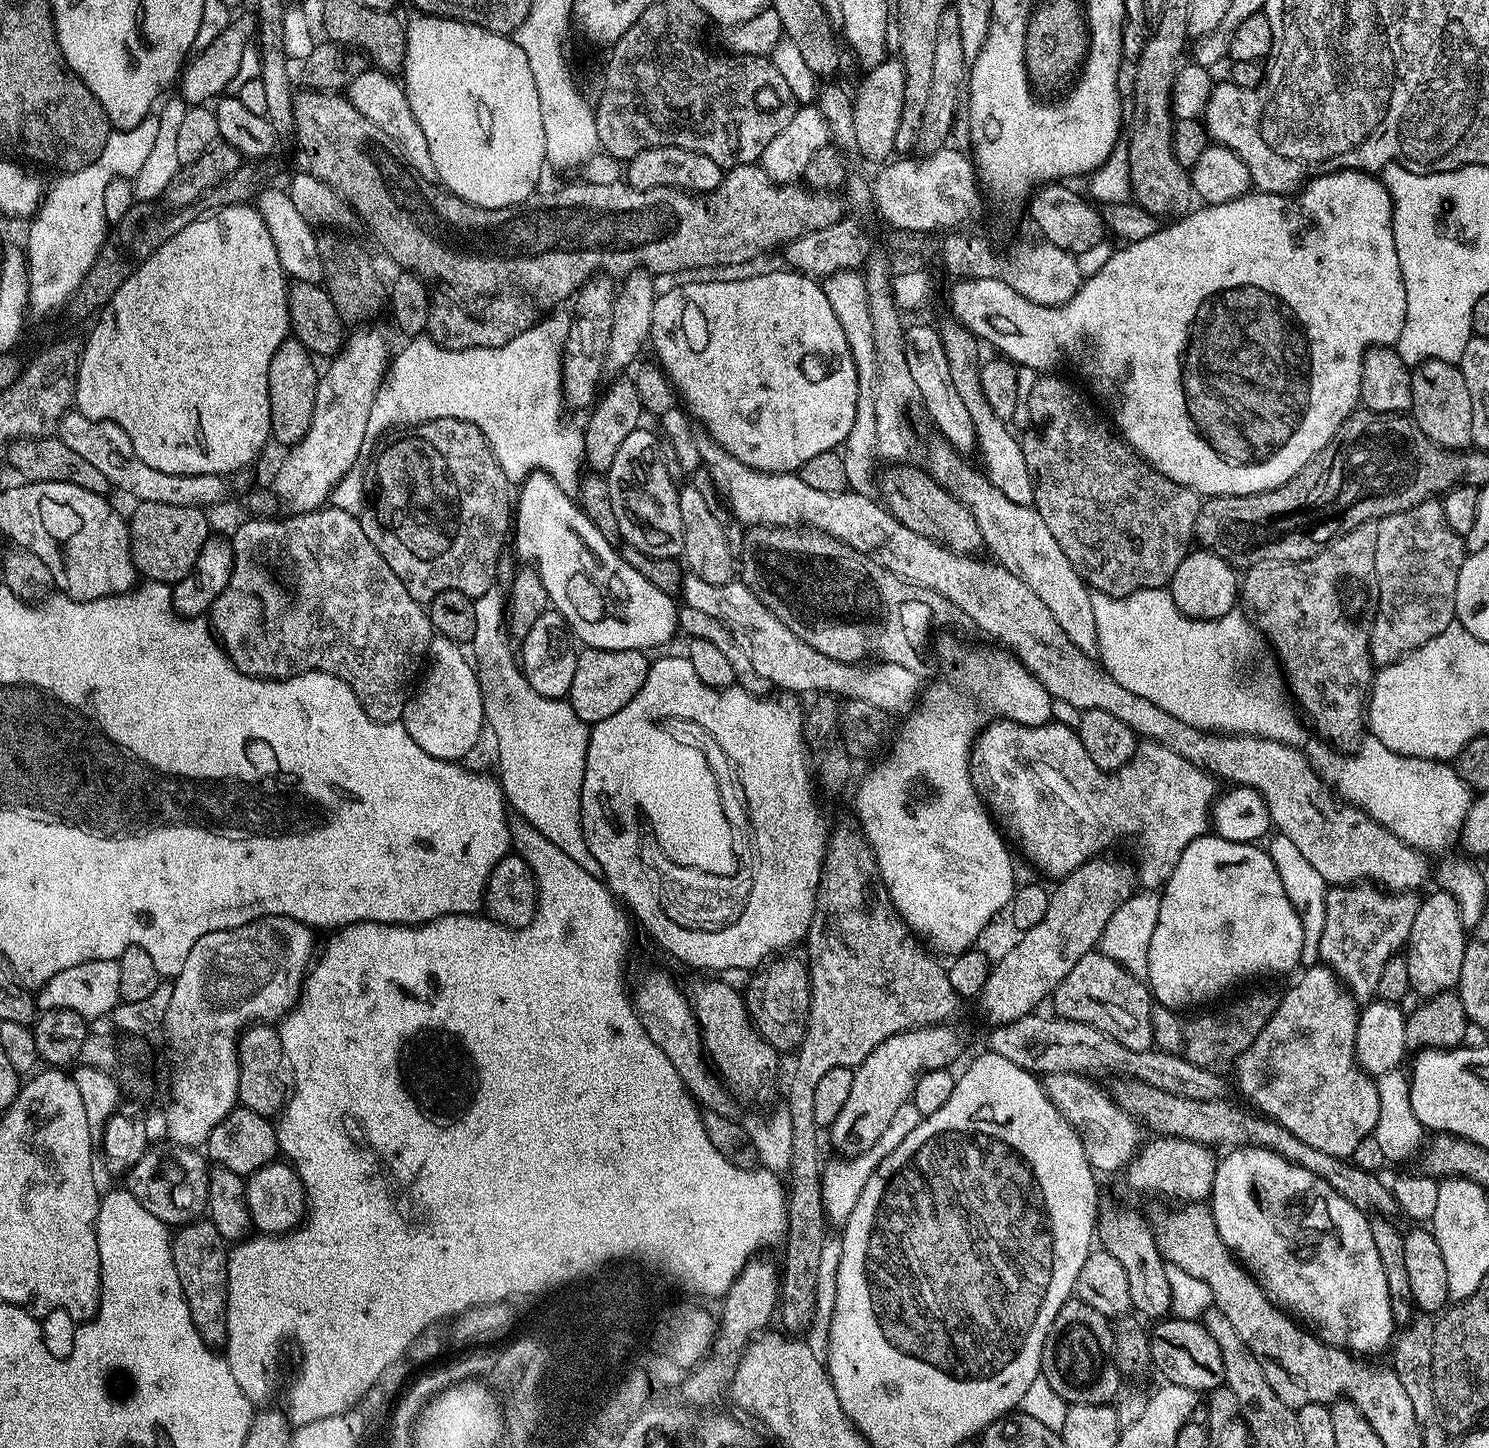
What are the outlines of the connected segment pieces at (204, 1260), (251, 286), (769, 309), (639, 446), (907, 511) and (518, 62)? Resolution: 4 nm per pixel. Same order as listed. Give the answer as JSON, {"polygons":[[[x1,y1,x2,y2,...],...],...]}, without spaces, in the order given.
{"polygons":[[[197,1218,179,1225,172,1236,174,1270,178,1270,178,1282,182,1282,184,1301,198,1334,202,1334,202,1338,210,1346,223,1345,228,1339,226,1314,229,1251,229,1245,208,1218]],[[239,204,238,206,230,206,223,208,217,212,213,212,207,216,201,216,199,220,190,222,190,226,186,226,182,230,178,230,178,234,174,234,169,240,160,247,154,254,150,254,150,258,146,258,146,262,142,262,142,266,138,266,138,270,134,270,134,274,130,274,130,278,121,280,112,293,110,299,105,303,102,311,99,313,100,321,92,328,92,333,88,336,88,341,83,341,82,351,80,354,80,369,76,375,76,398,75,407,82,413,86,414,86,418,91,420,99,420,101,422,109,422,113,420,116,424,121,424,128,431,128,436,132,439,134,447,134,455,142,462,146,462,146,466,154,466,154,470,163,470,166,474,214,474,216,476,224,476,228,472,236,472,239,468,244,468,260,451,264,448,264,443,269,443,272,427,270,426,270,394,268,393,268,371,270,370,270,358,274,358,274,354,278,350,278,346,282,346,282,342,289,339,290,325,288,323,288,289,290,287,289,277,284,275,284,267,278,262,278,250,274,246,274,238,270,238,270,230,266,230,266,222,262,222,262,218,256,213,252,204]],[[799,270,787,271,764,272,761,276,748,276,745,280,700,280,697,284,680,284,669,292,661,291,657,295,652,315,650,348,656,351,655,359,659,367,672,381,687,411,708,427,705,428,707,435,717,440,730,455,760,472,796,472,806,462,810,462,814,454,839,449,850,434,850,426,854,426,854,410,858,406,860,393,858,370,854,370,850,342,846,342,846,334,838,322,838,317,834,315,823,287,813,277]],[[637,430,627,436,618,454,614,454,614,466,606,473,610,502,614,502,614,518,618,518,623,543,637,547,652,558,677,559,684,554,678,488,666,474,657,448,657,433,644,431]],[[892,466,889,472,878,476,878,496,885,508,902,526,910,526,914,534,922,534,936,543,947,546,952,552,976,554,984,548,984,539,974,522,974,514,959,498,943,488,923,467]],[[427,14,413,15,412,21,406,24,406,54,402,69,404,93,410,102,410,110,414,110,414,118,418,118,418,126,422,126,422,134,426,134,426,142,430,142,430,158,434,158,434,166,439,183,452,195,483,208,509,208,530,199,537,191,536,183,540,180,540,171,546,168,546,133,542,131,542,109,538,107,538,86,534,86,534,74,526,63,526,54,522,54,522,46,518,46,511,35,491,32,477,24,467,24,461,20,447,20,444,16]]]}

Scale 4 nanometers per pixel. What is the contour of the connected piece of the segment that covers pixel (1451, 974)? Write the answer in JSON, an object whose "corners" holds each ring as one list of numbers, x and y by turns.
{"corners":[[1437,890,1421,899,1406,945,1412,992,1420,995,1420,998,1437,996,1439,992,1451,992,1459,985,1466,943,1464,917,1465,913,1458,908,1458,902,1451,892]]}

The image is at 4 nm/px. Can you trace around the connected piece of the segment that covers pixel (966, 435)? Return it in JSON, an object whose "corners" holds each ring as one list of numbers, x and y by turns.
{"corners":[[909,323,904,330,904,345,906,346,906,362,910,369,910,375,914,378,914,386,919,403,924,403,932,424,941,432,943,439,951,444,961,454,975,453,976,431,974,430,974,418,970,418,969,411,957,395,953,379,950,378,949,362,946,351,943,349,941,333,928,324]]}

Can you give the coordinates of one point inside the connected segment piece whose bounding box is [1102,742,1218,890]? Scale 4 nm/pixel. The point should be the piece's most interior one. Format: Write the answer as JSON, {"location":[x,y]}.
{"location":[1166,802]}

